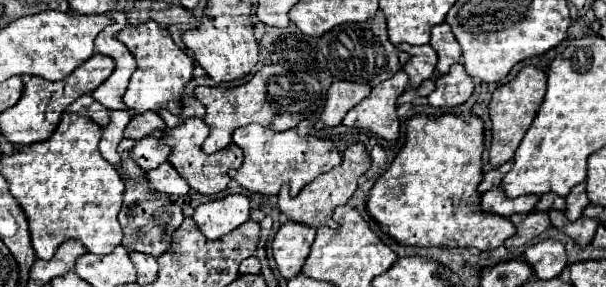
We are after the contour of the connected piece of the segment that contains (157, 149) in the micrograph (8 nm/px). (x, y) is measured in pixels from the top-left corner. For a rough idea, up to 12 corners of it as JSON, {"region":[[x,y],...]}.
{"region":[[154,135],[138,139],[130,157],[144,171],[158,167],[170,147]]}

